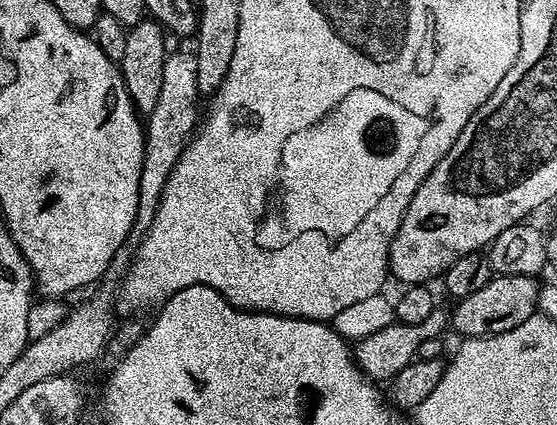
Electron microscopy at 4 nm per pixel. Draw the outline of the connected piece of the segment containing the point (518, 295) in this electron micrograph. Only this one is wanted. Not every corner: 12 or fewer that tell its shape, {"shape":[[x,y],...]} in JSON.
{"shape":[[492,275],[458,297],[463,338],[505,334],[536,315],[540,281]]}

